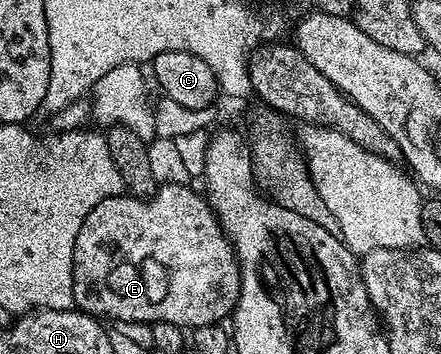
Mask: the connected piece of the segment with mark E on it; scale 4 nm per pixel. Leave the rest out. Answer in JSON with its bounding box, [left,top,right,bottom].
[74,183,241,329]

